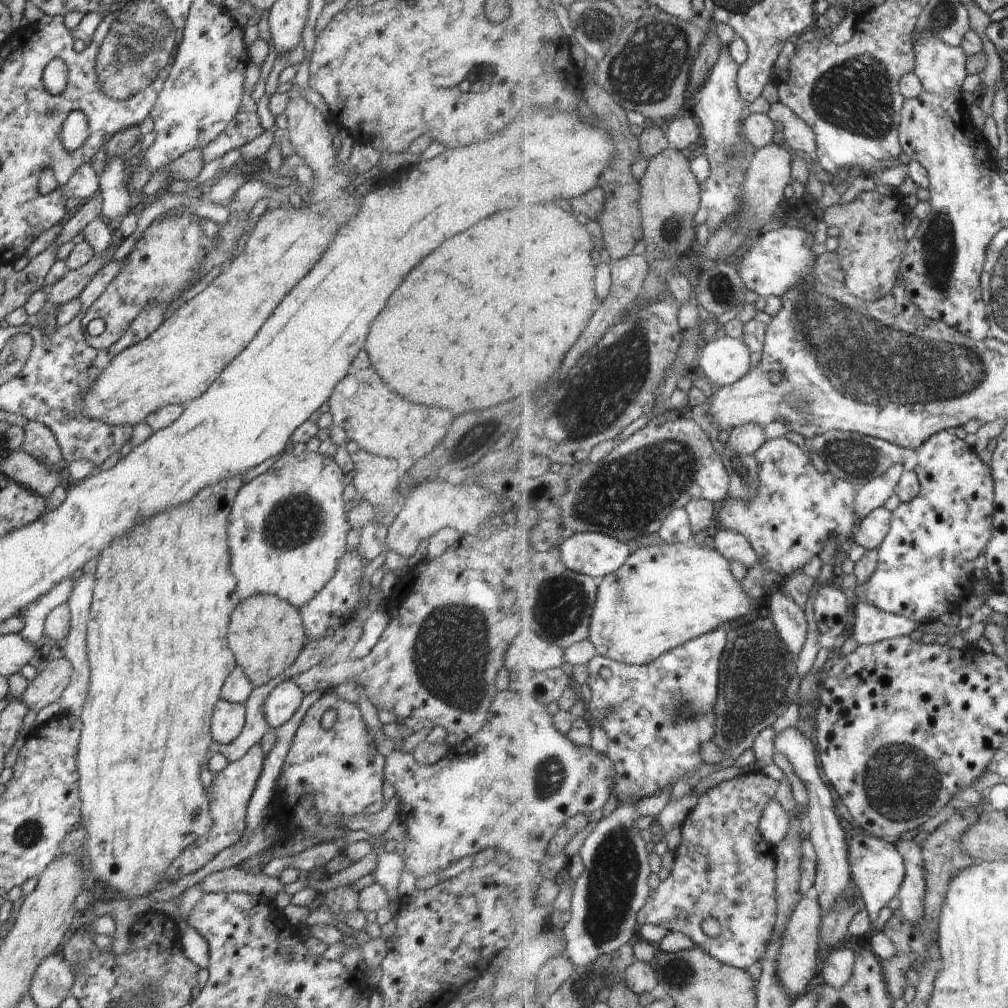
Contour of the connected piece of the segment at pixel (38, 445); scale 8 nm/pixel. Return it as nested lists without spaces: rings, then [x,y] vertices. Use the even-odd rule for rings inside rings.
[[[28,421],[23,430],[25,436],[22,451],[34,456],[40,464],[54,471],[59,471],[58,468],[65,465],[60,446],[50,428],[38,421]]]

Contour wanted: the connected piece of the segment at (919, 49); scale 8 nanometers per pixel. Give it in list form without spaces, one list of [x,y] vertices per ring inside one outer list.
[[[915,32],[914,48],[917,56],[917,67],[915,73],[918,74],[926,91],[936,94],[936,96],[952,96],[956,92],[962,91],[964,82],[970,75],[968,70],[968,57],[963,46],[950,46],[946,44],[938,34],[934,32]]]

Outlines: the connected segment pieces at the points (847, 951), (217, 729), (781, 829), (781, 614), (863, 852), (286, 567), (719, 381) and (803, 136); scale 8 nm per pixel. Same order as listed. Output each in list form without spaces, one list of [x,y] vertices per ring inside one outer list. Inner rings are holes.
[[[840,946],[838,949],[830,950],[823,958],[822,968],[825,982],[834,988],[846,988],[848,982],[854,978],[856,968],[857,947]]]
[[[218,700],[210,716],[210,736],[213,742],[230,744],[242,732],[245,720],[244,704]]]
[[[772,800],[766,806],[765,815],[761,820],[761,829],[765,839],[770,841],[772,846],[780,846],[790,834],[792,827],[789,811],[782,808],[778,800]]]
[[[780,590],[769,598],[770,616],[776,622],[780,636],[784,638],[787,648],[794,656],[800,656],[808,642],[808,618],[803,604],[800,604],[790,594]]]
[[[859,829],[851,830],[849,842],[850,862],[852,863],[852,878],[856,882],[856,888],[860,890],[864,900],[864,908],[870,914],[872,929],[876,932],[878,916],[880,912],[899,896],[903,884],[906,880],[907,868],[905,856],[902,856],[897,845],[887,842],[872,834],[864,835],[864,831]]]
[[[287,450],[266,472],[240,488],[231,504],[227,530],[230,572],[238,582],[240,596],[274,595],[300,610],[330,582],[340,558],[347,553],[346,538],[351,530],[342,499],[344,475],[333,458],[306,450],[293,455]]]
[[[728,335],[703,342],[696,372],[703,374],[715,389],[740,382],[754,366],[752,350],[743,339]]]
[[[782,102],[774,103],[769,115],[774,120],[777,130],[784,132],[785,146],[803,151],[809,156],[816,155],[819,148],[817,132],[802,116],[798,116],[790,106]]]

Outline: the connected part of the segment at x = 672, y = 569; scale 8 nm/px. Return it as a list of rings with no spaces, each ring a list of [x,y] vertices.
[[[711,539],[680,544],[665,542],[635,551],[618,572],[601,582],[589,639],[596,645],[598,655],[626,664],[646,665],[690,640],[755,616],[755,609],[742,581],[734,576],[730,560]]]

